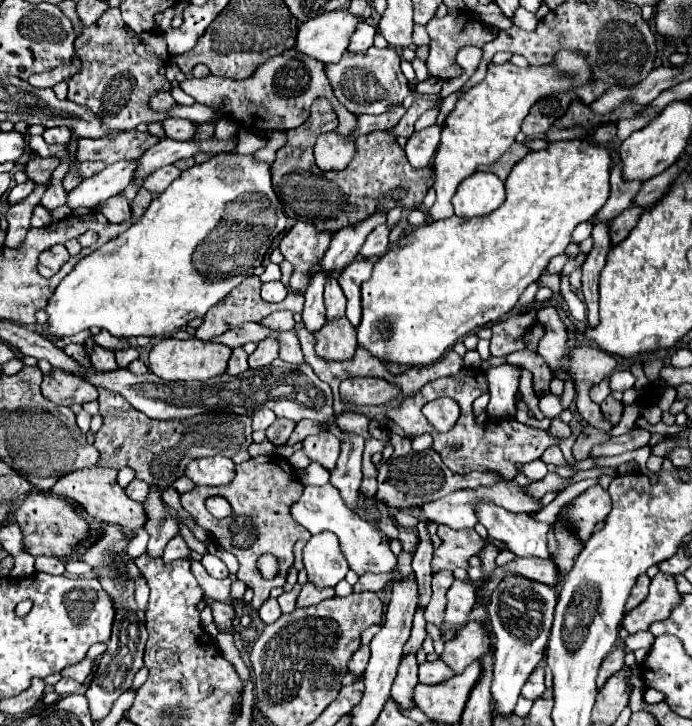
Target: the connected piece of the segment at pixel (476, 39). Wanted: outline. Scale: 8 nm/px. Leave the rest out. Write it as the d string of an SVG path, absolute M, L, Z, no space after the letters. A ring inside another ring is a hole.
M468 11L452 17L452 15L446 15L442 19L430 19L430 23L426 23L426 29L428 29L428 35L430 35L430 55L426 59L426 67L430 71L430 77L436 77L436 79L452 79L452 77L458 77L462 73L462 69L454 69L452 63L454 63L454 57L458 53L458 49L462 49L464 45L476 45L476 47L482 47L484 43L492 41L496 37L496 29L490 27L490 25L482 25L480 21L476 21L474 17L470 17Z

